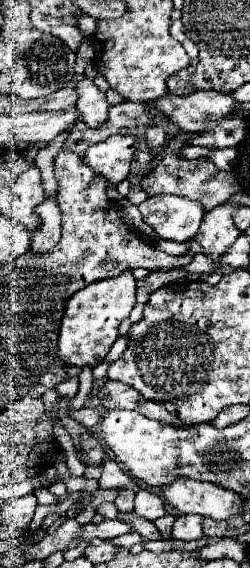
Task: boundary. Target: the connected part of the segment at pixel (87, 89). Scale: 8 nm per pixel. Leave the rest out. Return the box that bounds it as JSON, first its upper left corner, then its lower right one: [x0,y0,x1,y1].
[77,76,109,128]

